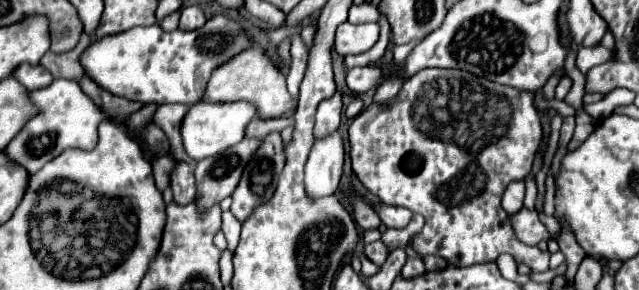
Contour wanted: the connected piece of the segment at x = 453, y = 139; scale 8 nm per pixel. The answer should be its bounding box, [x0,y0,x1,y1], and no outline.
[348,69,548,271]

